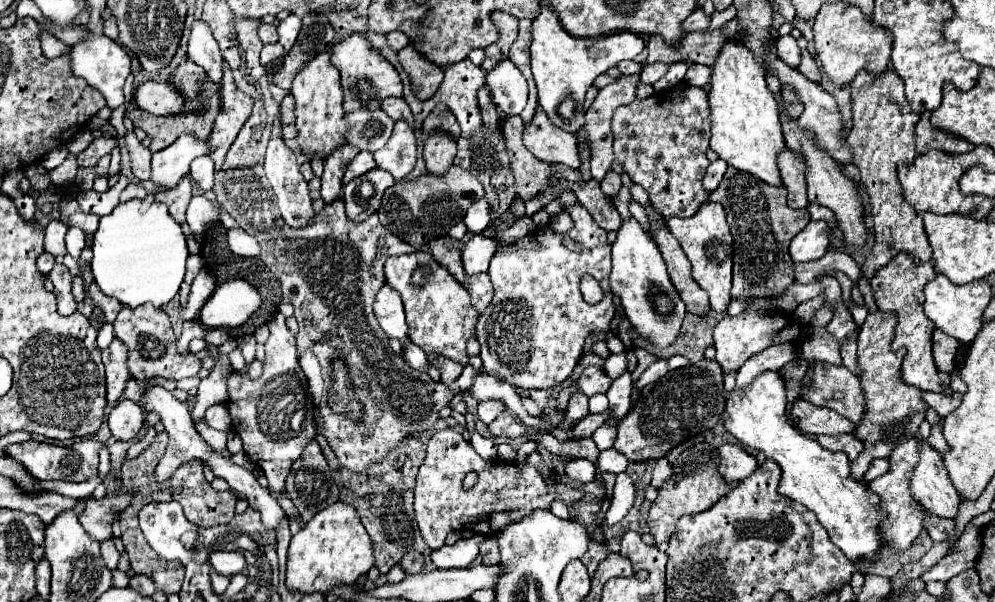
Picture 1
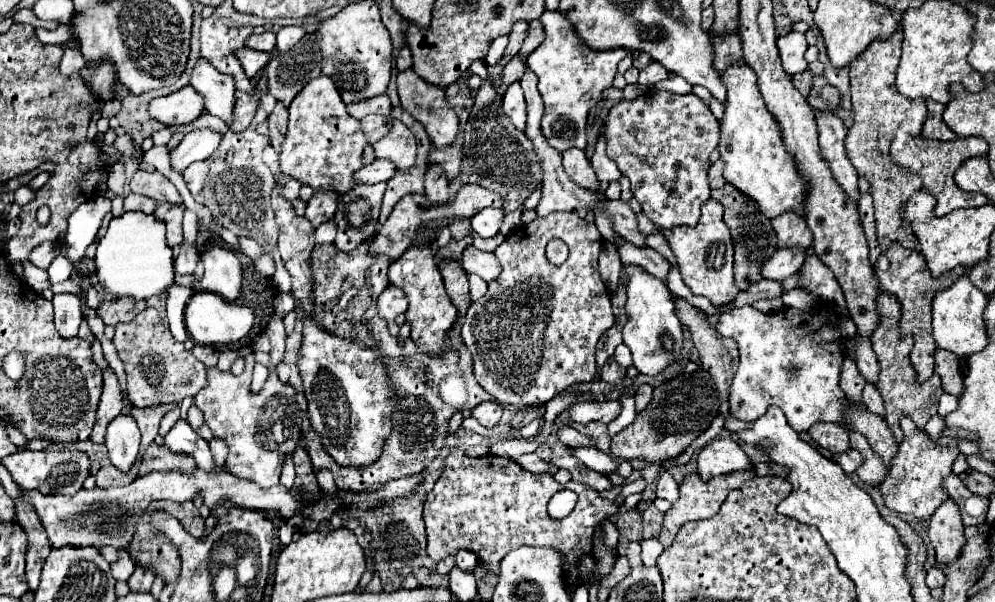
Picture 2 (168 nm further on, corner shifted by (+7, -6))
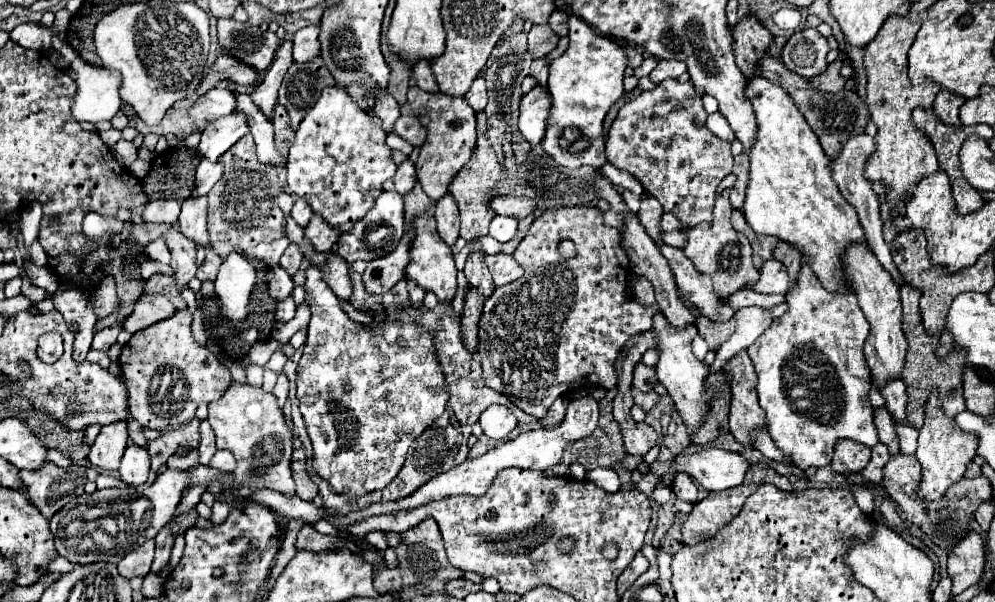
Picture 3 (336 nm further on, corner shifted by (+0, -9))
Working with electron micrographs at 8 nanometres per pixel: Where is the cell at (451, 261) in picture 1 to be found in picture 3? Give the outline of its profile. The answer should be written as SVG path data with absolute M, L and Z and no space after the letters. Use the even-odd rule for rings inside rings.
M468 288L466 300L464 300L464 312L462 312L462 340L464 346L474 352L476 344L478 344L478 318L482 314L482 306L484 306L484 296L478 294L478 290Z

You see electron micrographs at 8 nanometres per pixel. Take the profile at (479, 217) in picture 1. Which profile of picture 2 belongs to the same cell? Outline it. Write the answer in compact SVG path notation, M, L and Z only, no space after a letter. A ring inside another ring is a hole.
M483 209L471 217L471 227L481 237L495 237L499 235L503 217L505 213L501 209Z

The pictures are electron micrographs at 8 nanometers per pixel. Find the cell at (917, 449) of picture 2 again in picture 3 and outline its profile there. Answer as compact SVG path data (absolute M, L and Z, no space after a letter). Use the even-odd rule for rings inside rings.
M930 398L924 406L924 426L918 436L918 450L916 458L922 466L922 478L916 488L918 498L922 500L938 500L946 494L946 490L962 480L968 462L976 456L978 436L958 430L954 418L946 418L938 406L938 398Z

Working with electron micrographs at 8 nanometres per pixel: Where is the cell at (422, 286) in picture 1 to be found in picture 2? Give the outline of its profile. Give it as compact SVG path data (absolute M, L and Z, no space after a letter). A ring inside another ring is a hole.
M411 247L411 251L405 251L401 259L393 261L389 265L389 281L395 287L401 287L405 295L409 297L409 309L407 309L407 321L411 323L411 339L413 343L431 353L439 355L443 349L443 343L447 339L447 331L451 329L453 321L457 319L457 309L449 301L445 287L443 287L443 277L439 273L439 267L435 263L435 255L431 247Z

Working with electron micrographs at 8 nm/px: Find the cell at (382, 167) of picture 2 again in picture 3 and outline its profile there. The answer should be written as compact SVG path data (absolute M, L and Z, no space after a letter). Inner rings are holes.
M404 160L402 164L398 164L394 178L384 182L384 190L394 190L404 196L406 192L410 192L414 188L414 184L416 184L416 168L414 168L412 160Z

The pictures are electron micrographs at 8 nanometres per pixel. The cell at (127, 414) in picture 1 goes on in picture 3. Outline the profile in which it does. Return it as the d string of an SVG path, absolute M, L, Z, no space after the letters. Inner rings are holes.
M128 442L126 450L124 450L124 456L122 456L122 462L120 462L120 478L126 482L126 484L132 484L132 486L140 486L146 482L148 478L148 470L150 470L150 456L148 456L148 450L134 444L134 442Z

